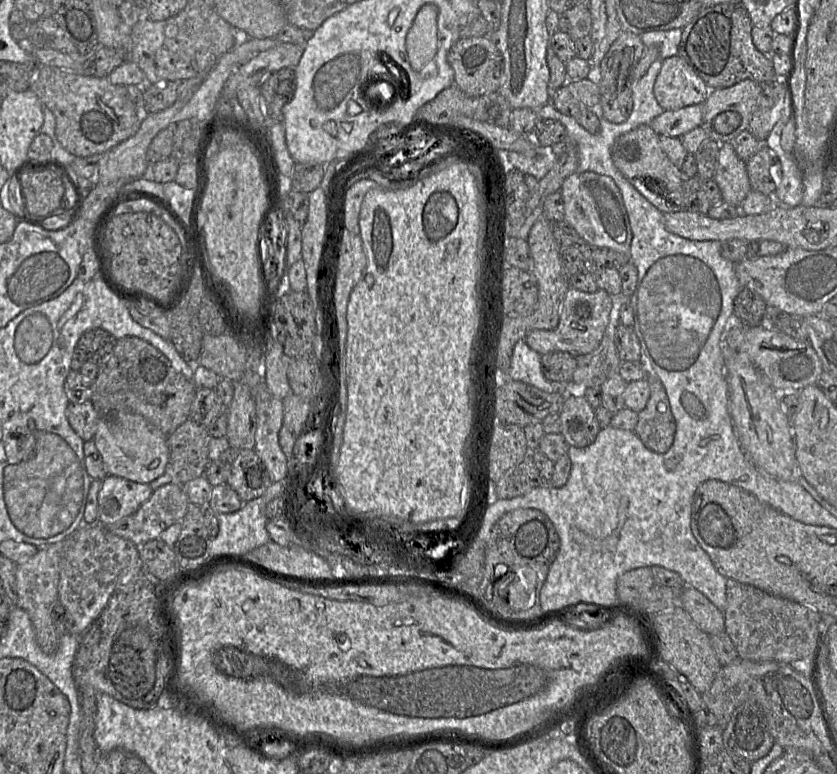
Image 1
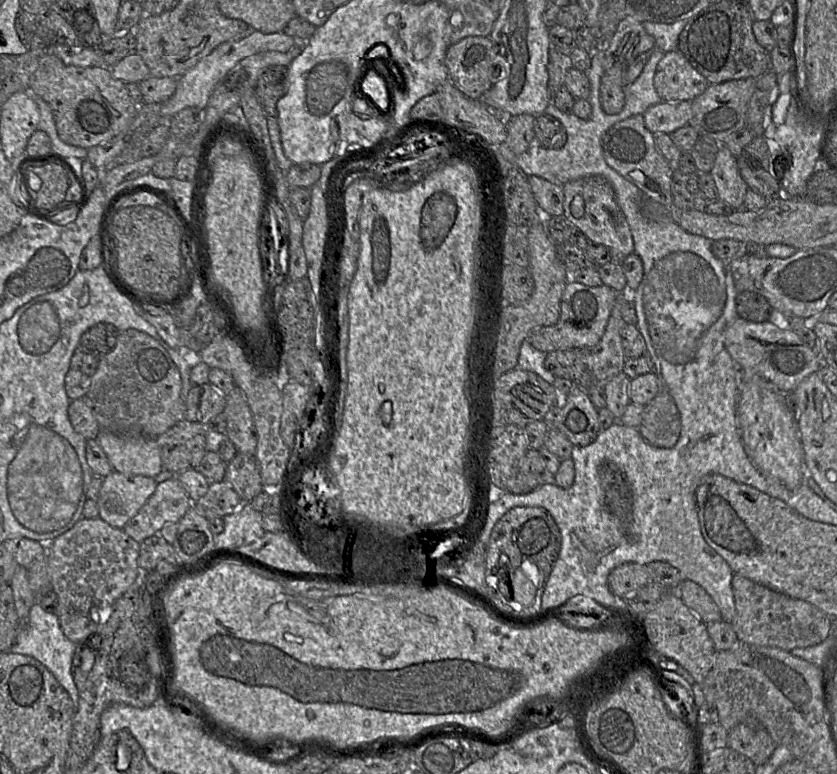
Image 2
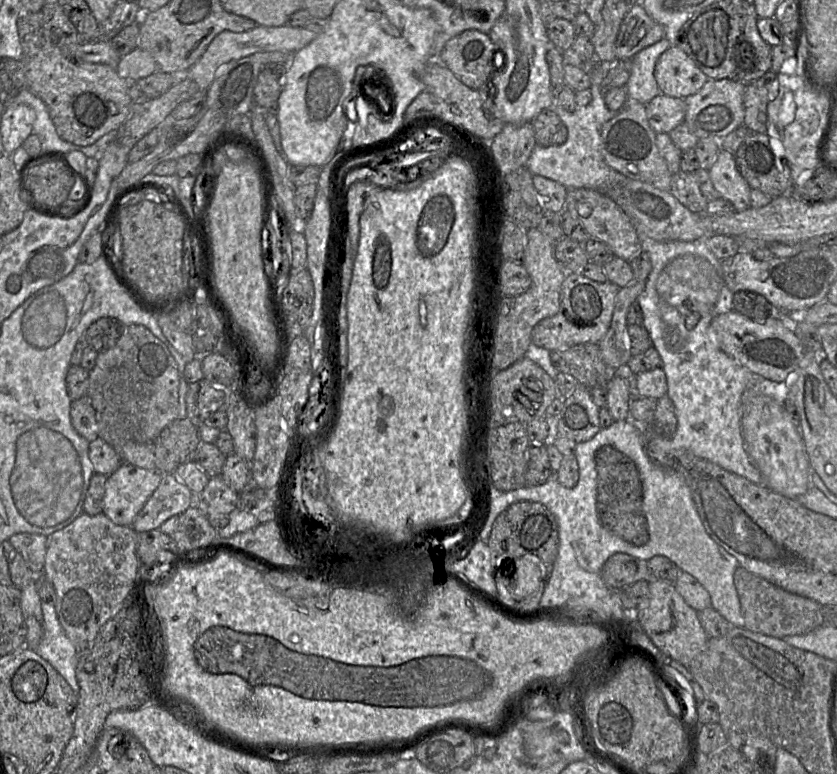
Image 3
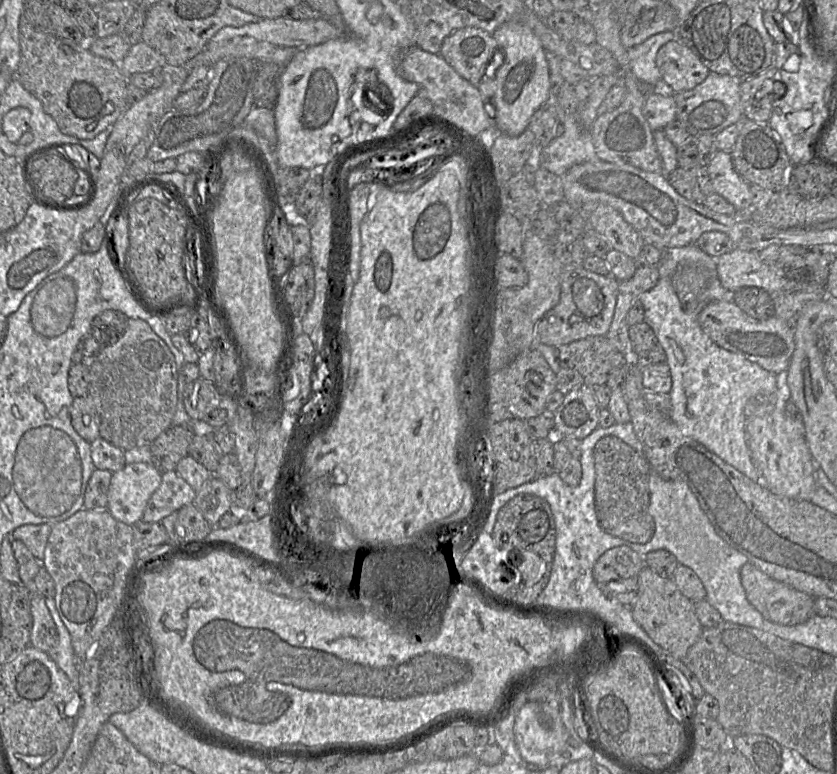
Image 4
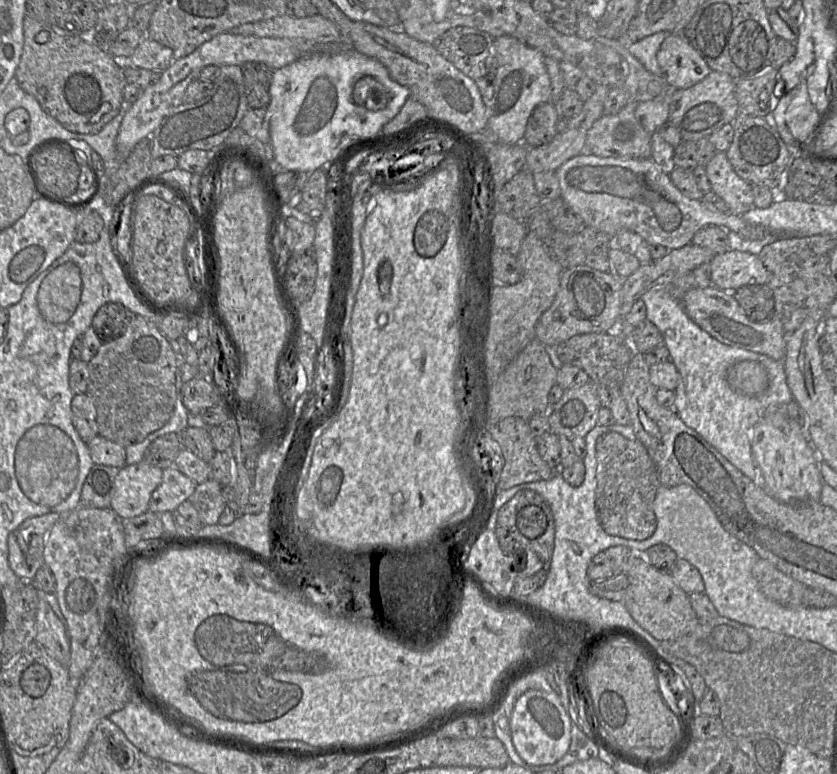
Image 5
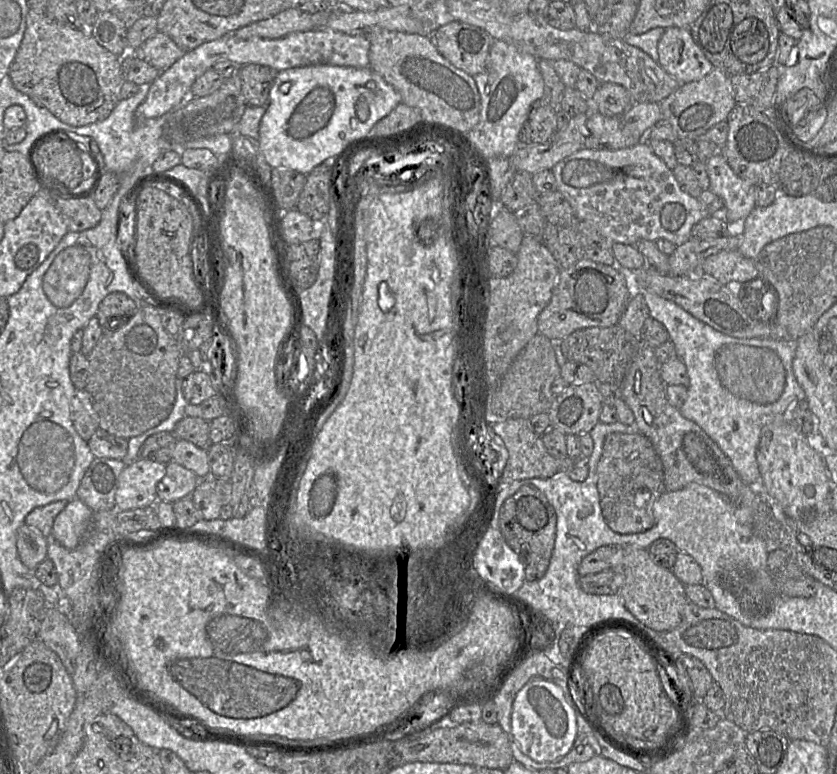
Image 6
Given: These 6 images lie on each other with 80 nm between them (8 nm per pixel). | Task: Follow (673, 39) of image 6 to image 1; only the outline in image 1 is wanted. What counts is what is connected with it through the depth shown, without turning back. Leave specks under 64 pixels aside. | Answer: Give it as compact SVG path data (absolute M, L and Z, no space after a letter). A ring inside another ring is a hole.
M679 55L662 61L654 84L654 95L664 111L703 104L710 91L704 80Z

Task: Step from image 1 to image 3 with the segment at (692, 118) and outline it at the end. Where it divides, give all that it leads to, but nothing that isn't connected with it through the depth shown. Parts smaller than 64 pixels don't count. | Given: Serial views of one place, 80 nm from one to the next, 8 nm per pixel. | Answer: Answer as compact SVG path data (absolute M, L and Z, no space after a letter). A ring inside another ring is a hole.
M660 93L646 104L650 127L655 133L667 133L685 122L685 98L675 98Z

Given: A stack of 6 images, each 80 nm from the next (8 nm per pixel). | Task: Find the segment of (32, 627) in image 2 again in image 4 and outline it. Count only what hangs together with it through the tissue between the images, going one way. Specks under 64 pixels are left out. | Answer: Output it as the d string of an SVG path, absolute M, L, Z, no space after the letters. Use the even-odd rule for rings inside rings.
M54 597L45 598L45 603L49 609L57 630L57 644L50 651L48 651L47 654L68 676L73 687L77 692L79 692L80 683L78 659L72 646L71 636L59 616Z

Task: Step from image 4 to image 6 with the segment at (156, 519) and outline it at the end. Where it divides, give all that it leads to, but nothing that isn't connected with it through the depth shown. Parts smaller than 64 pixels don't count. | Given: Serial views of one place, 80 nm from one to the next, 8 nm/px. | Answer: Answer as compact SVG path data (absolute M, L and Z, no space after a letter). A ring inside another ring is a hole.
M171 461L166 465L166 474L157 486L158 501L173 504L182 498L190 497L199 481L194 472Z

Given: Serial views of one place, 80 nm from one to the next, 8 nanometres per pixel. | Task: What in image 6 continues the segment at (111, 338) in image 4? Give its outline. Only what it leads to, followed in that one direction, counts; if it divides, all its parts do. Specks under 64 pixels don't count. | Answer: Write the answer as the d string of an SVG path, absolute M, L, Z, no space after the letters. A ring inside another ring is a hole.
M122 292L107 295L100 303L96 317L99 324L106 330L112 330L123 319L130 318L137 311L137 304Z

